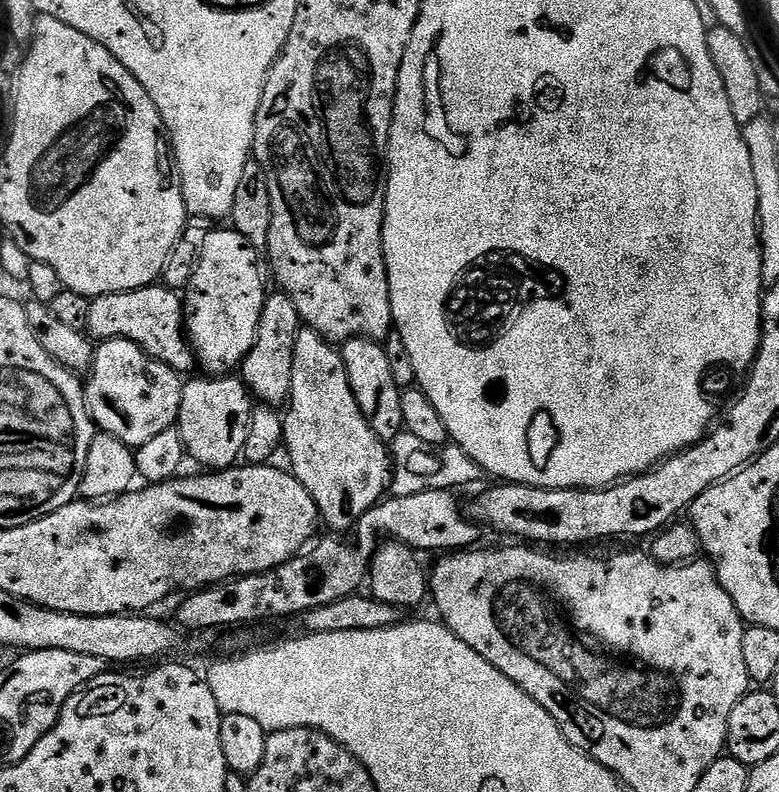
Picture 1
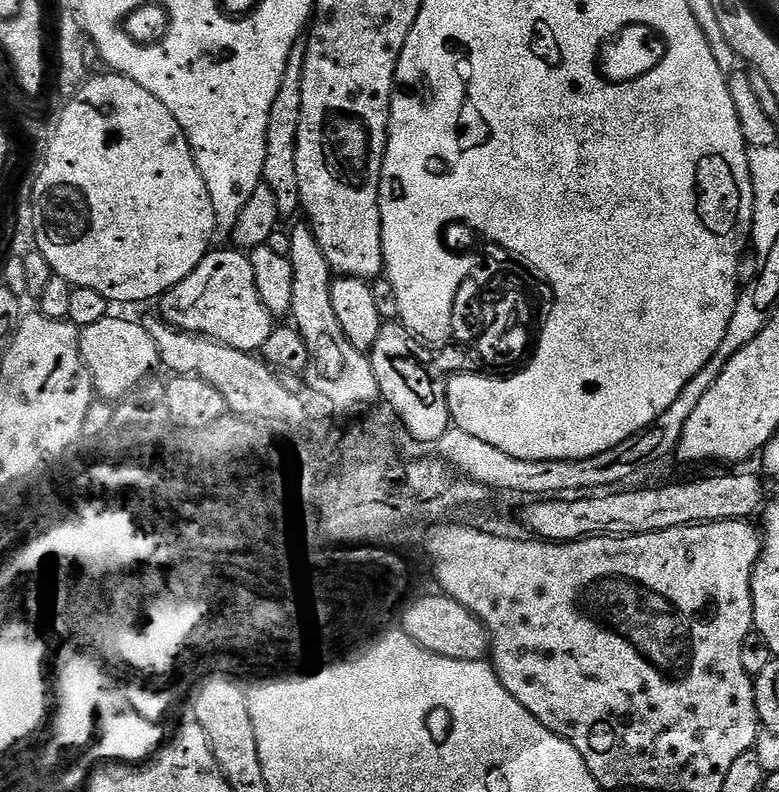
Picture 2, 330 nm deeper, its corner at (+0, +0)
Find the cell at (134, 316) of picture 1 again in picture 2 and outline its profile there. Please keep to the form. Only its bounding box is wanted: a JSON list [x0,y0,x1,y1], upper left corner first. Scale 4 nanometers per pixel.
[159,246,273,353]

